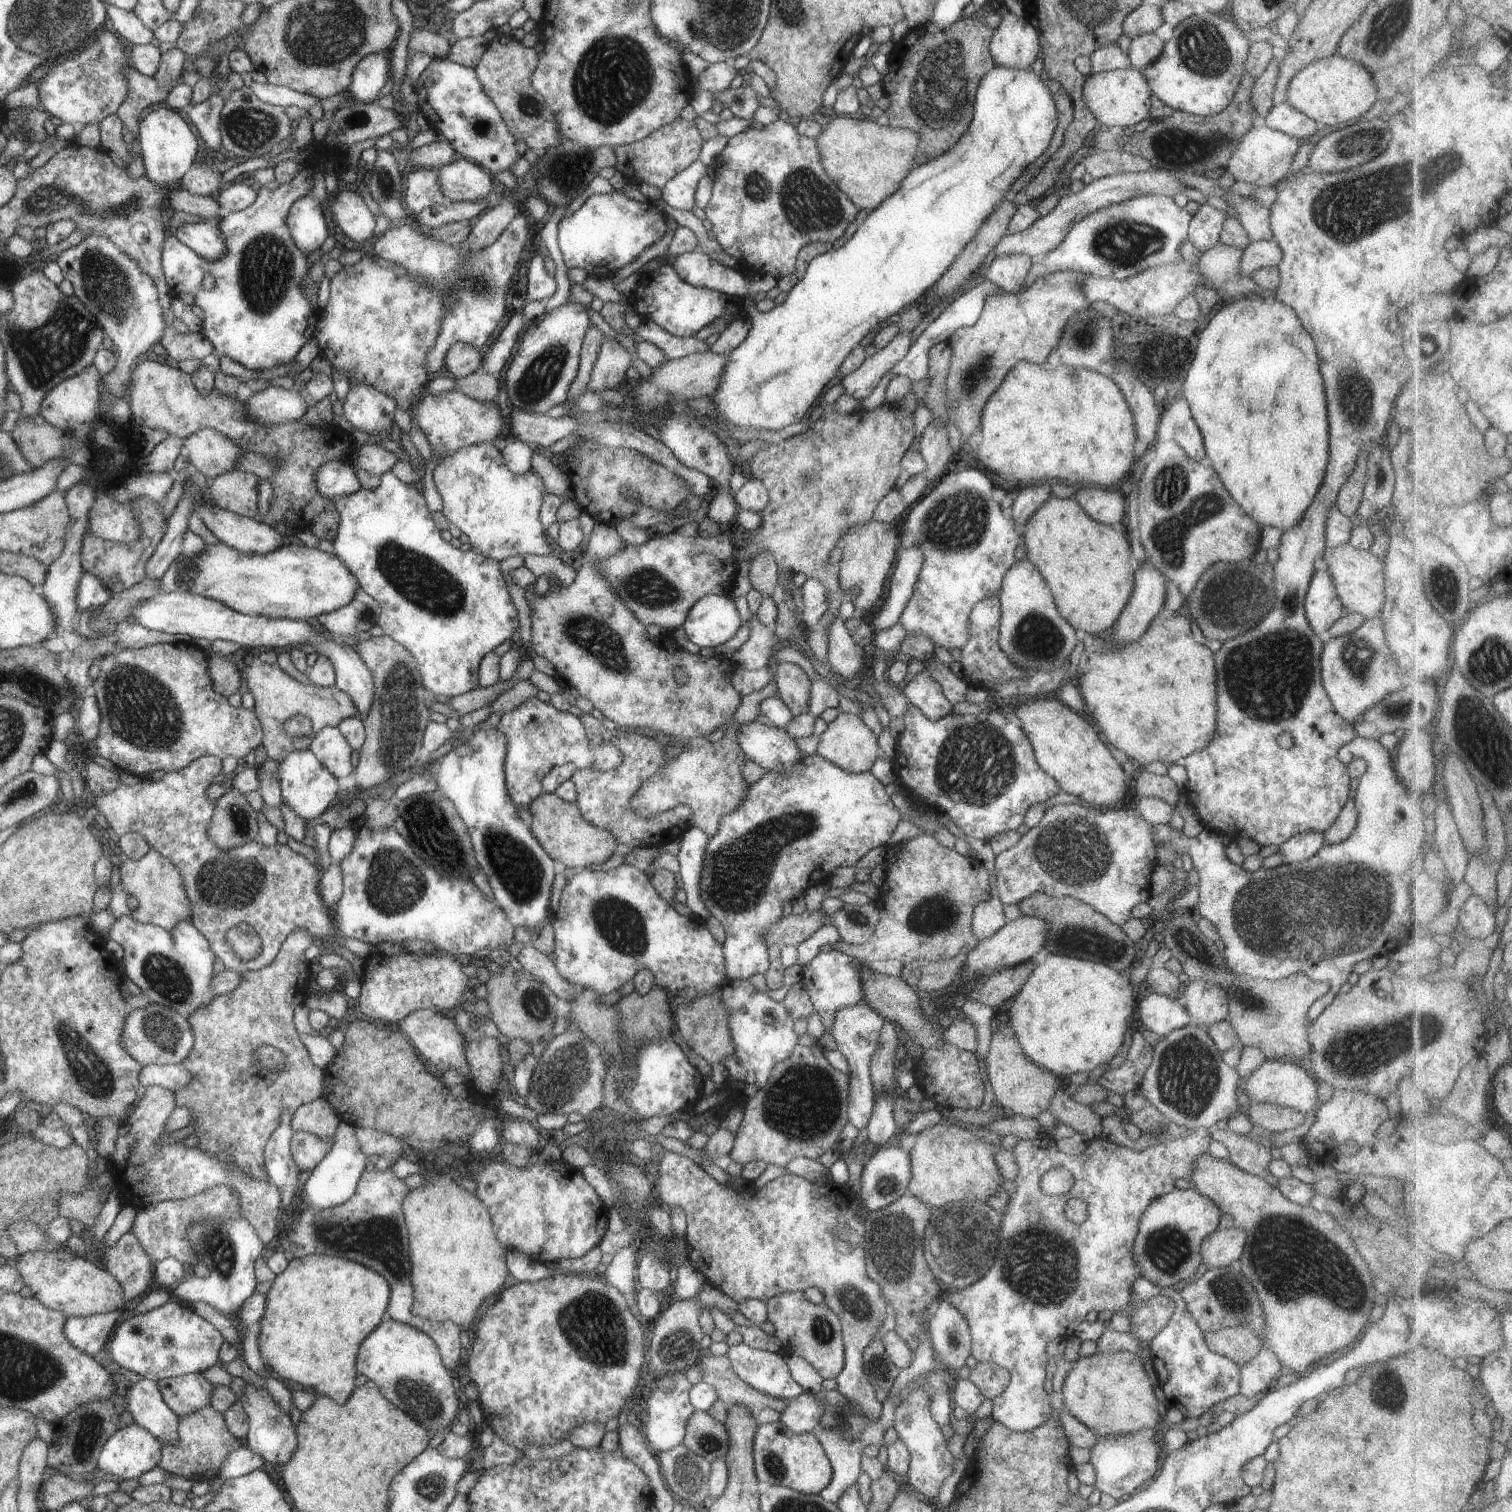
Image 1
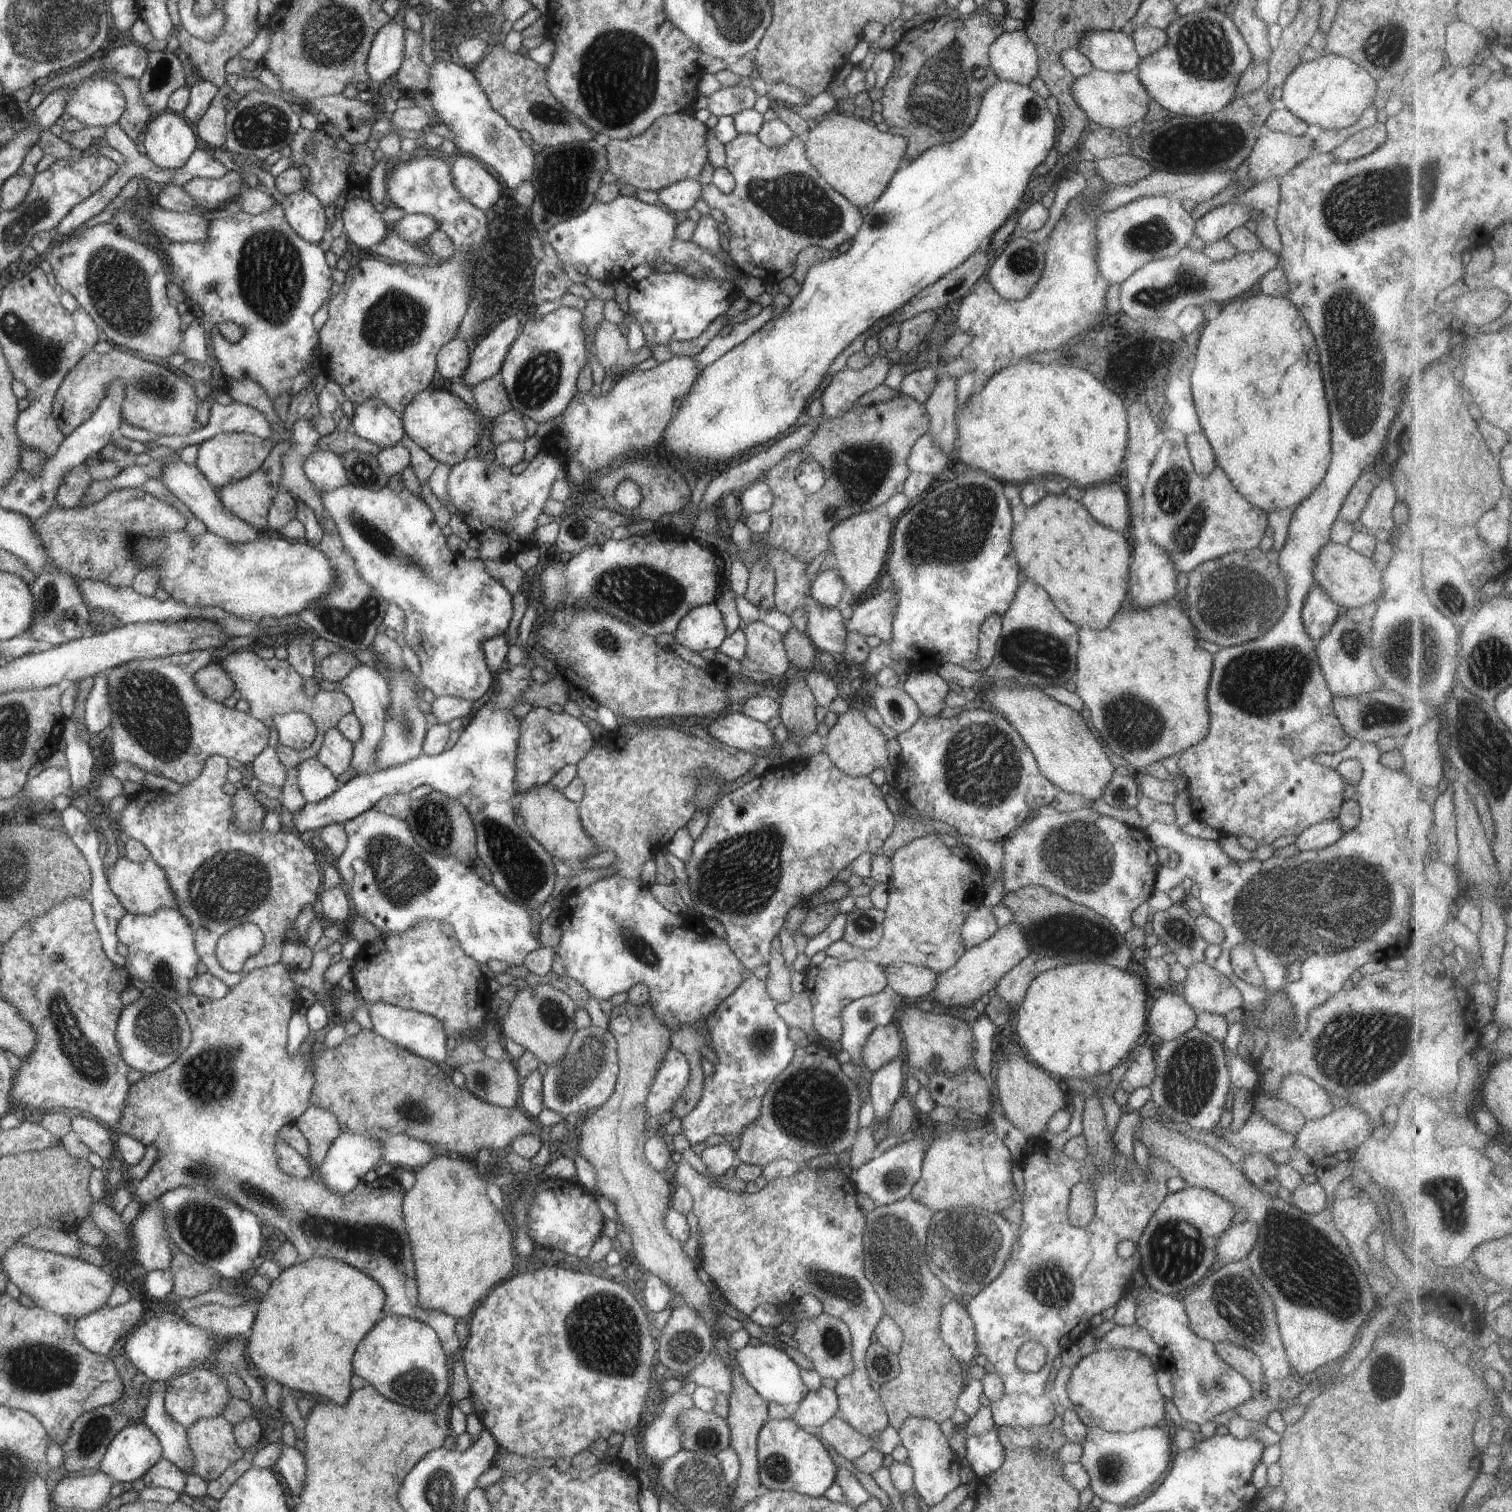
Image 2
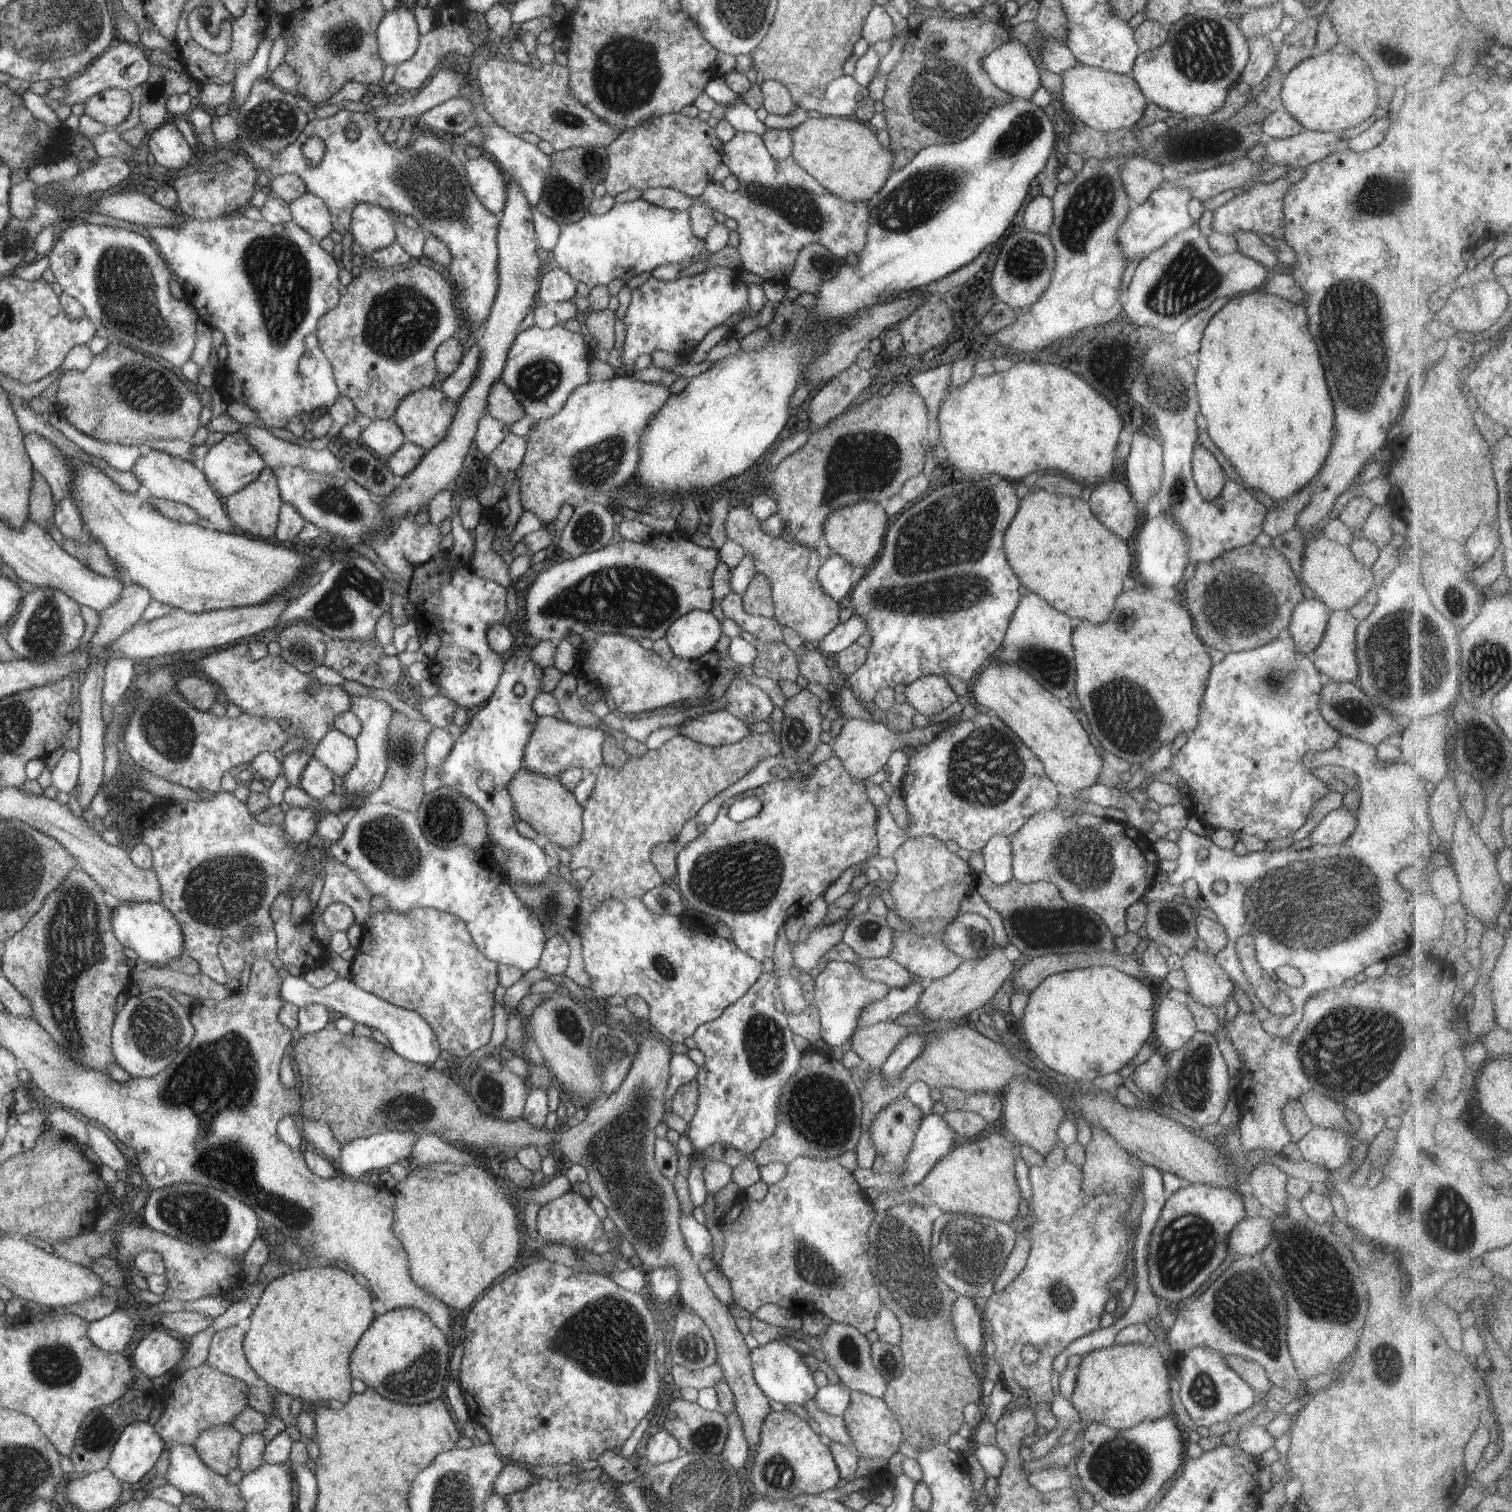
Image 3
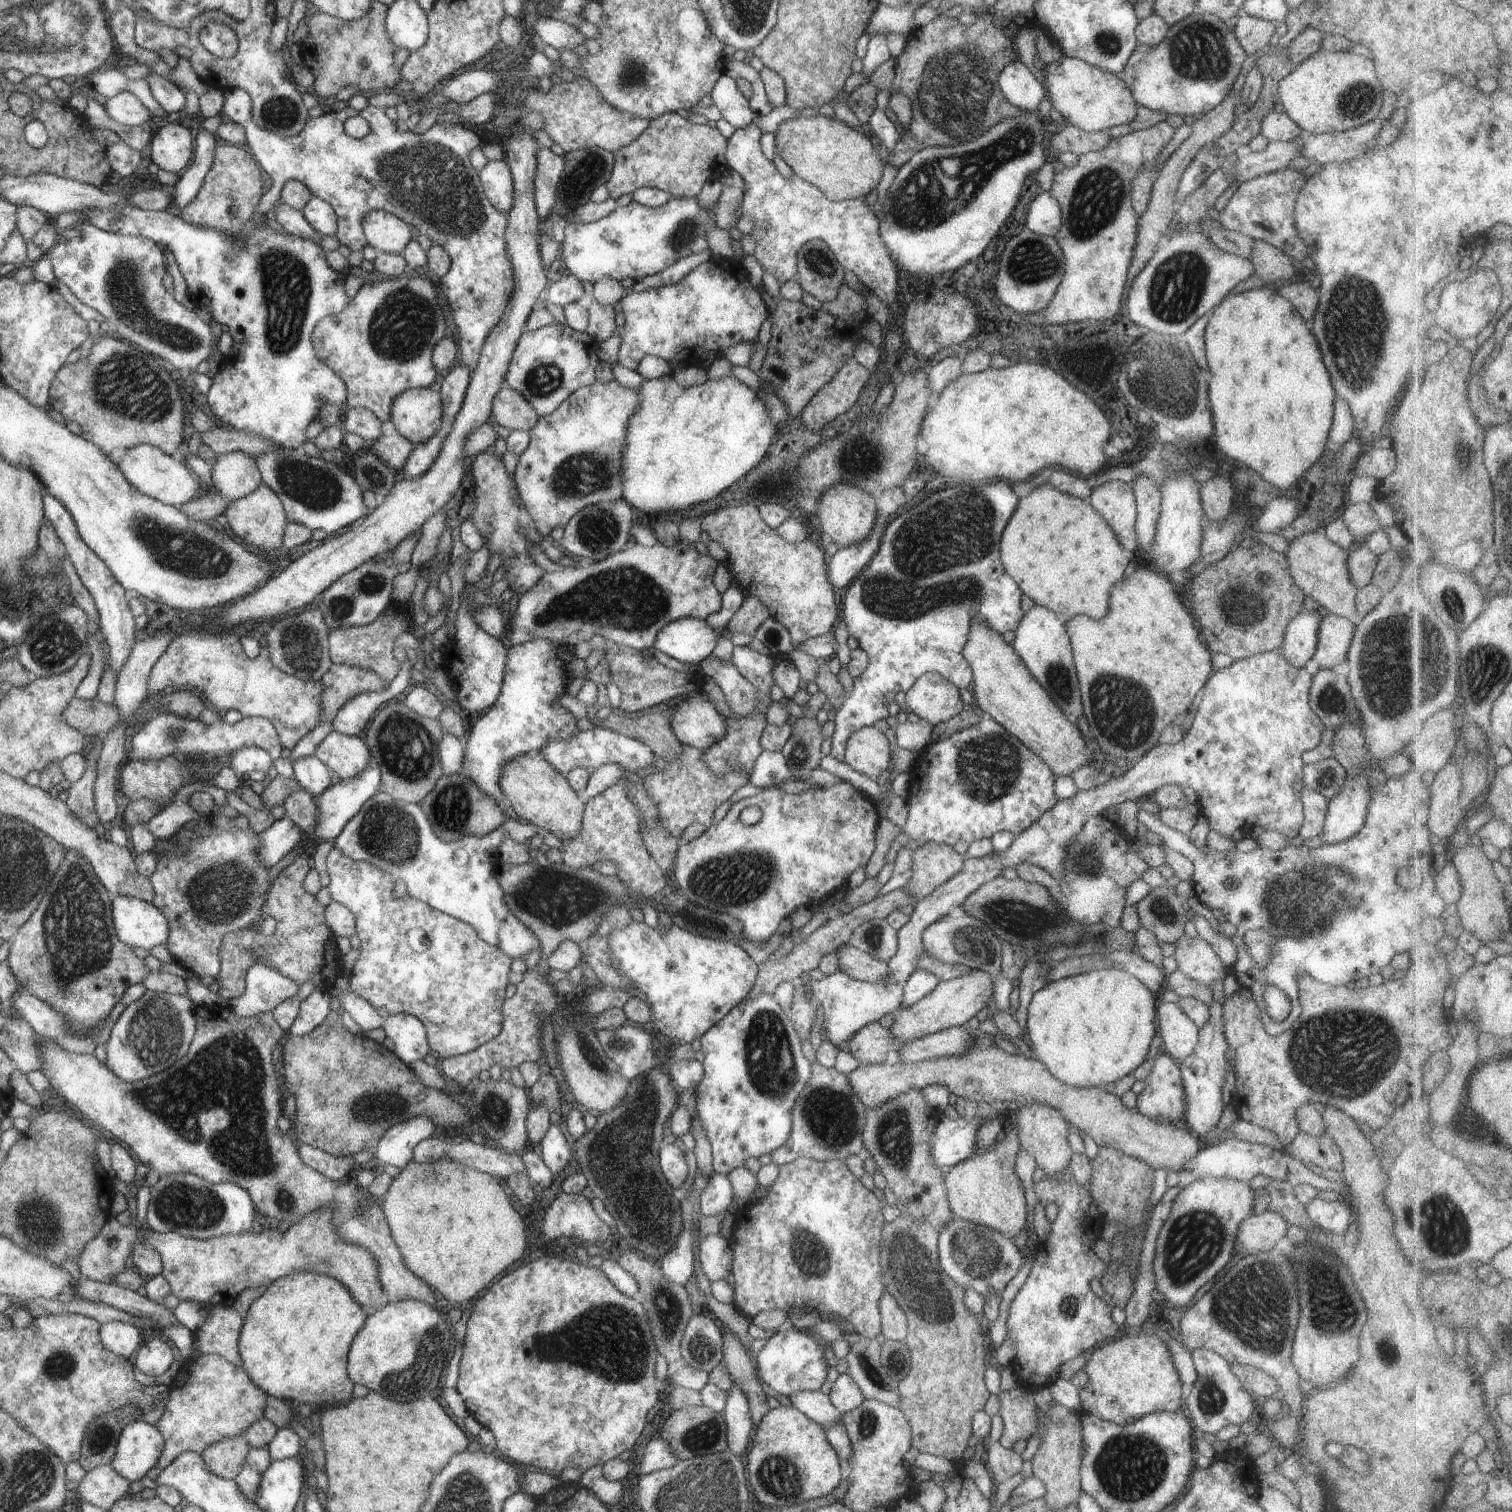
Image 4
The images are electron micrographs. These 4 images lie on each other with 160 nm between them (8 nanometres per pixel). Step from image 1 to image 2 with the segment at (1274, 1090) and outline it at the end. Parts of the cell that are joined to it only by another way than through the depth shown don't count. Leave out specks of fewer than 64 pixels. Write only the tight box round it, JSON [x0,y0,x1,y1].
[1270,1075,1334,1121]

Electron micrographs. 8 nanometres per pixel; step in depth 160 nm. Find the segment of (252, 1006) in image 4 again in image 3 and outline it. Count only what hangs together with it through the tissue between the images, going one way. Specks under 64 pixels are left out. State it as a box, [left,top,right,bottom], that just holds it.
[279,975,440,1065]

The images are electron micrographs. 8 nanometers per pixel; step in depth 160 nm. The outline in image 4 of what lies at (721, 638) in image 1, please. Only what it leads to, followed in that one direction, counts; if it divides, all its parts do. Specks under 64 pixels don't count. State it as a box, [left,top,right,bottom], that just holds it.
[653,617,719,664]

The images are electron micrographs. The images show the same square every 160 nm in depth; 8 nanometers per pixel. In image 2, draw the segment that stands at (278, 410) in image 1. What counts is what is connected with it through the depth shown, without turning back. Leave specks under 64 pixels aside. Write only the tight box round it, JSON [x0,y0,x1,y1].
[145,400,272,451]

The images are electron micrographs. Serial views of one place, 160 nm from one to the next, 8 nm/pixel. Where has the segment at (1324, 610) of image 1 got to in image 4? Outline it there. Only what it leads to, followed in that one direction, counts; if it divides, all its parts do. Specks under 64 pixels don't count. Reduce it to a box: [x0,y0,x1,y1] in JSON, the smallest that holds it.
[1280,609,1321,669]

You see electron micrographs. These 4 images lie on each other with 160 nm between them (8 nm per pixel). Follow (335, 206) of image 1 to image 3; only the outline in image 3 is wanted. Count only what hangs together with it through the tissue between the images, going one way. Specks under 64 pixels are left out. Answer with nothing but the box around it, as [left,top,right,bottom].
[351,203,397,251]

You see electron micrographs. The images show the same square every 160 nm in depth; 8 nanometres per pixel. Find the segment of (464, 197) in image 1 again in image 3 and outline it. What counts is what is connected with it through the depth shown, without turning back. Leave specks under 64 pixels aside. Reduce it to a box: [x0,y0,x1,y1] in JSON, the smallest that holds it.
[465,157,507,216]

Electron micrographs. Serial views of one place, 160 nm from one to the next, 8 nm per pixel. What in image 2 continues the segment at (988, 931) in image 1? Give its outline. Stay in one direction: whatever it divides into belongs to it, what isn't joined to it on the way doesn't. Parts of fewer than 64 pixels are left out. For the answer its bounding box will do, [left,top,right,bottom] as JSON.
[962,904,998,949]

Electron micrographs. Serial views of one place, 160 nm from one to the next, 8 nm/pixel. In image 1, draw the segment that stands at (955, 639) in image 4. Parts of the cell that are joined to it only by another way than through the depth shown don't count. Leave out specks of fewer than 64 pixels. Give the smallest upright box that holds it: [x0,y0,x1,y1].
[899,468,1023,651]

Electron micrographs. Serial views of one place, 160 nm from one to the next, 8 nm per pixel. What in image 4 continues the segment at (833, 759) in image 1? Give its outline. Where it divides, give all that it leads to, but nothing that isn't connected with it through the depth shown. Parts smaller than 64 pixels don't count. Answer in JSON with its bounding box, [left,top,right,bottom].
[844,727,890,779]

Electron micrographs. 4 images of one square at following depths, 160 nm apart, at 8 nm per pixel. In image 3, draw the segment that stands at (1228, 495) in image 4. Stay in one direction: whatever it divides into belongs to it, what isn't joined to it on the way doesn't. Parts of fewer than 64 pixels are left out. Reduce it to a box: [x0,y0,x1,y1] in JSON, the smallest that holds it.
[1191,444,1227,501]

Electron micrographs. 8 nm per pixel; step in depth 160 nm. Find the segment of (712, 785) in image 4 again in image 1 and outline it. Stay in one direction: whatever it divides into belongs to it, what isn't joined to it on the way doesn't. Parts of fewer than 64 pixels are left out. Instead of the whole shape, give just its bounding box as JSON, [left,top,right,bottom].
[571,713,693,849]

